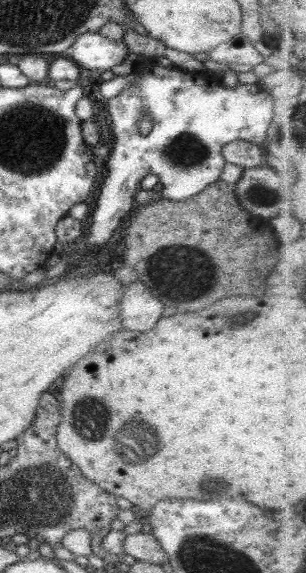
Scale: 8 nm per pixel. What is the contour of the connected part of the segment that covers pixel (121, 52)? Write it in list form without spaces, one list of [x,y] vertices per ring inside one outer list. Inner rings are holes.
[[[101,33],[82,34],[73,46],[61,53],[77,66],[91,71],[110,71],[124,62],[129,49],[123,41],[113,41]]]

